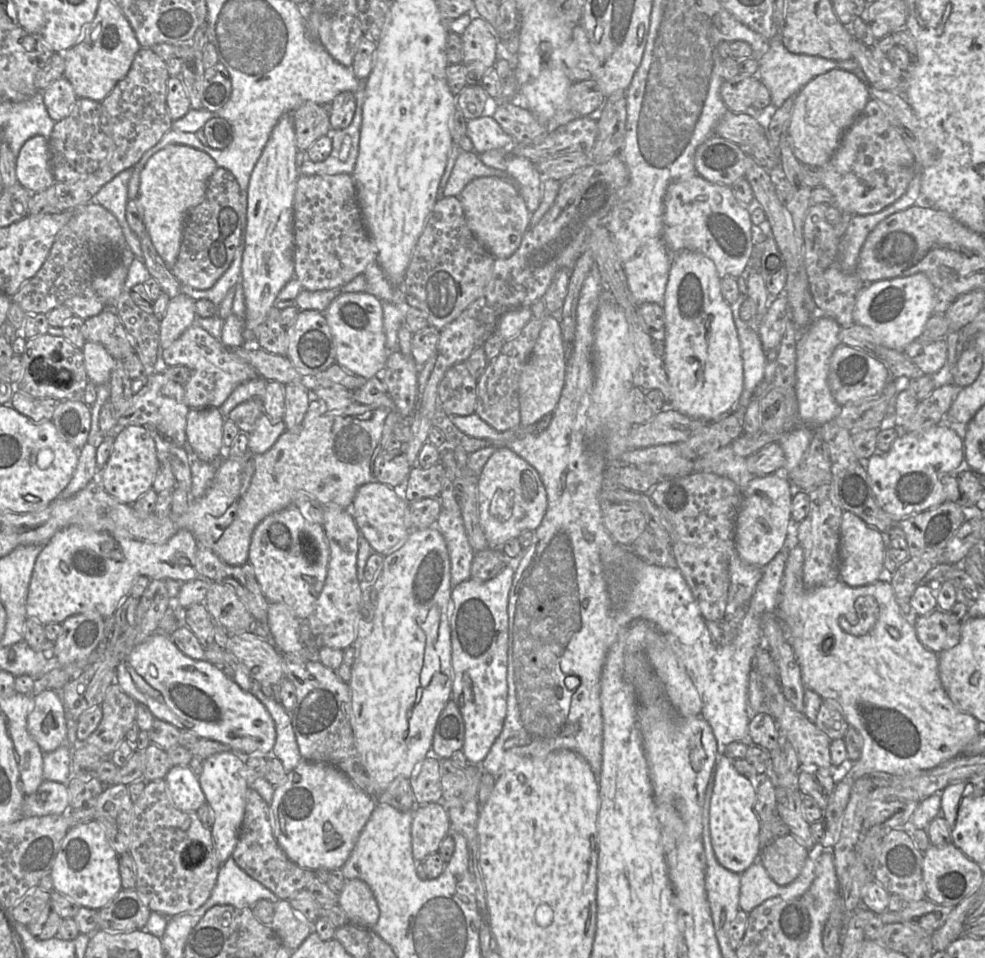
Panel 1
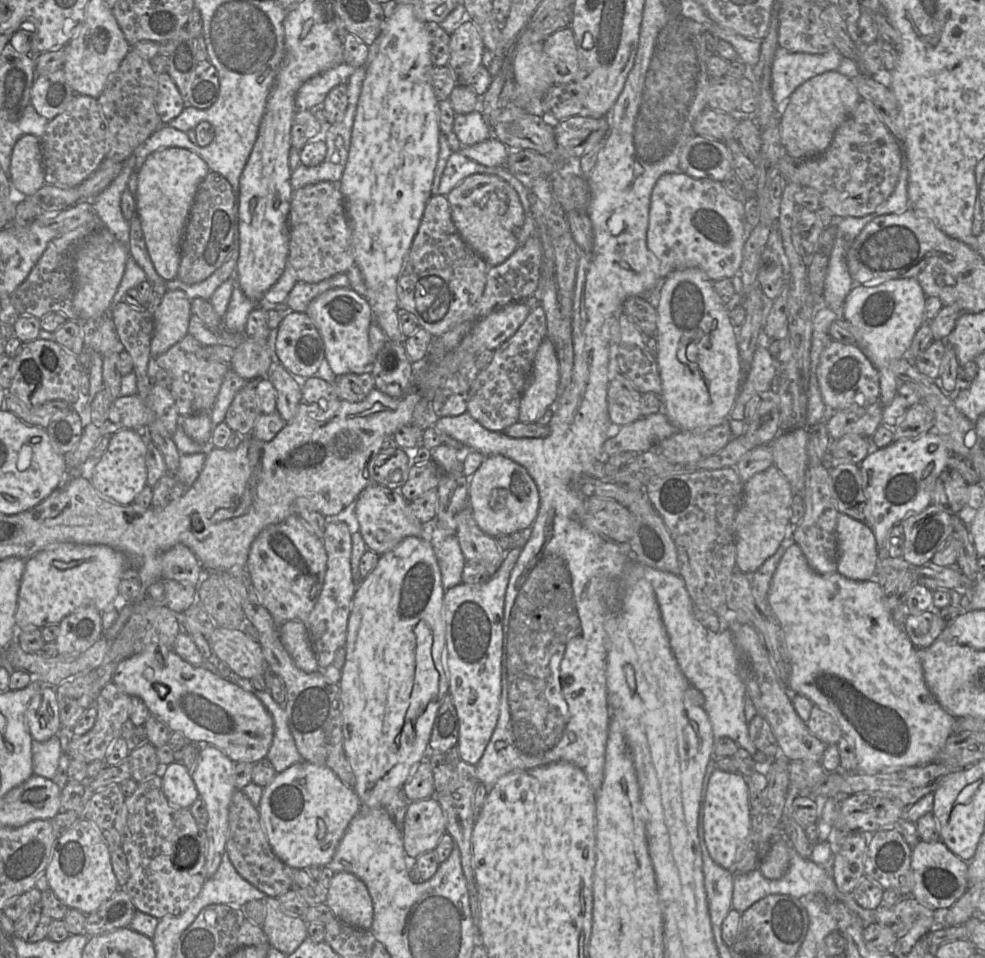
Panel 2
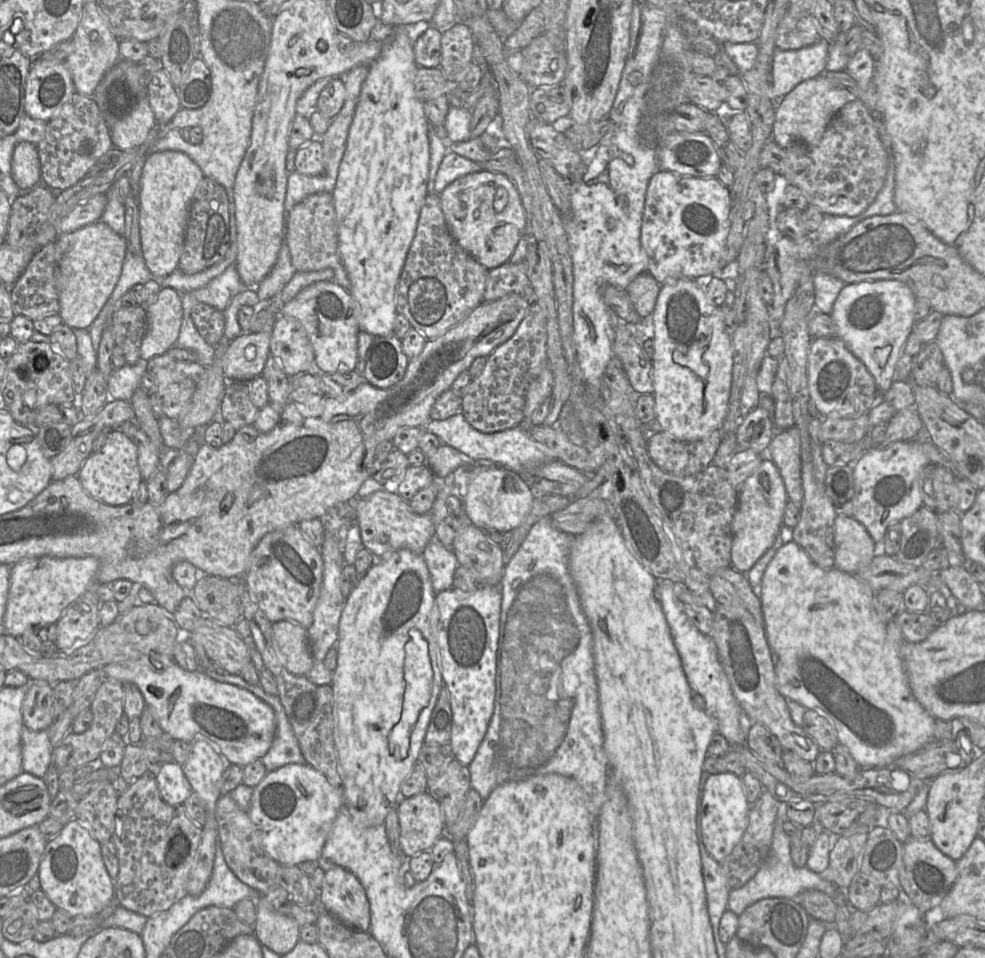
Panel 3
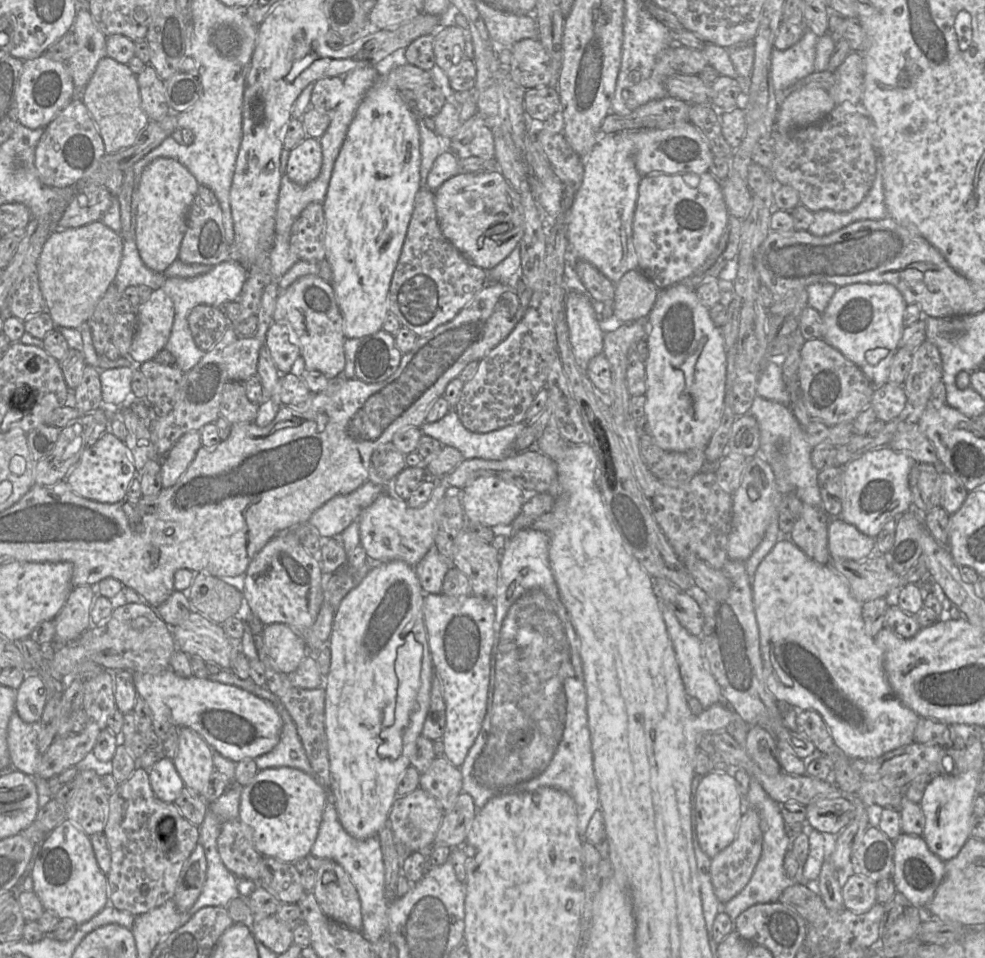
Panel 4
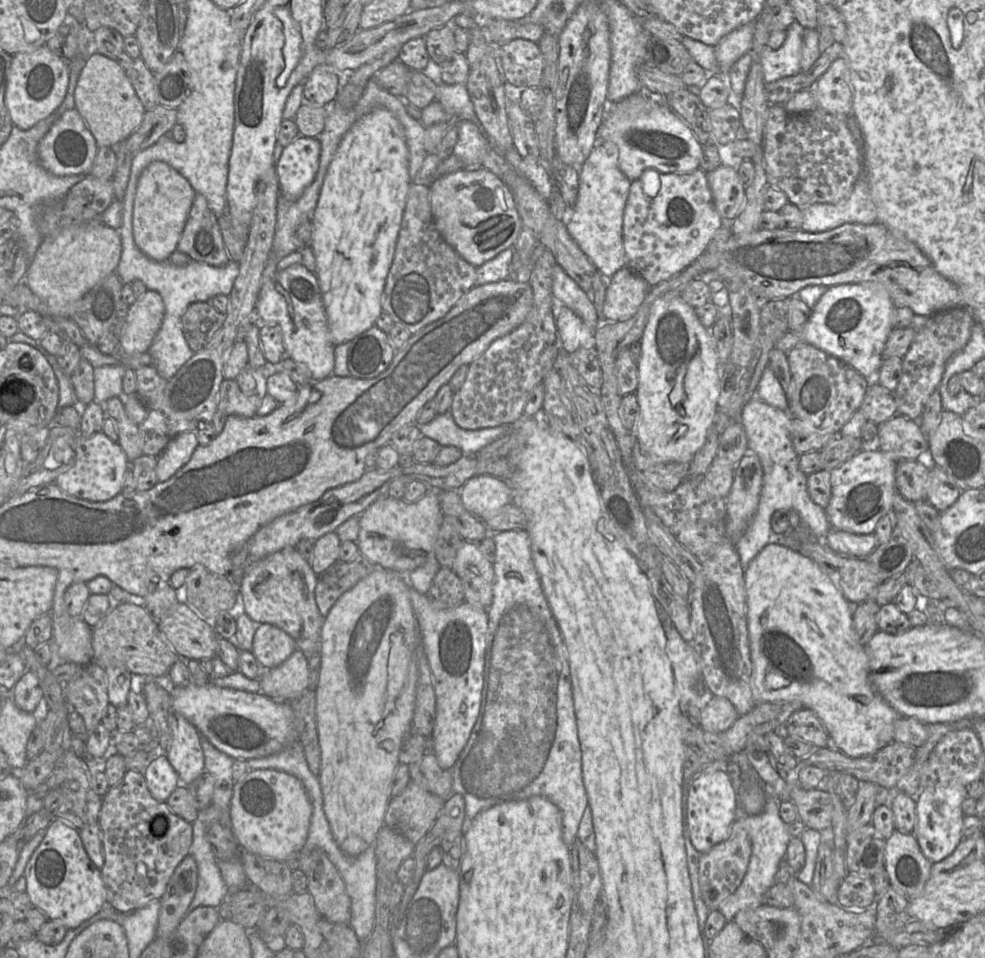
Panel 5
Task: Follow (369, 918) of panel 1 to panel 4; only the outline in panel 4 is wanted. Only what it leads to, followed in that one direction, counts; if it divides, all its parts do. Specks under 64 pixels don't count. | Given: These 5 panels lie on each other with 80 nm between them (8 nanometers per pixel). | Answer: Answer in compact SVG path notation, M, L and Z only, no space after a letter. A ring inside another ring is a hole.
M328 860L316 870L313 894L322 912L352 930L362 930L361 904L349 875Z

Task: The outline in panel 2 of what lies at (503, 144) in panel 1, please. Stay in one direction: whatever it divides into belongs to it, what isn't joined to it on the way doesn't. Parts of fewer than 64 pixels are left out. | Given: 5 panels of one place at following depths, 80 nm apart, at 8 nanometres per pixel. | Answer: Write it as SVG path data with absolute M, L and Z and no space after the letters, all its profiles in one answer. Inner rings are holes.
M478 110L456 114L453 132L462 146L471 146L493 136L491 126Z

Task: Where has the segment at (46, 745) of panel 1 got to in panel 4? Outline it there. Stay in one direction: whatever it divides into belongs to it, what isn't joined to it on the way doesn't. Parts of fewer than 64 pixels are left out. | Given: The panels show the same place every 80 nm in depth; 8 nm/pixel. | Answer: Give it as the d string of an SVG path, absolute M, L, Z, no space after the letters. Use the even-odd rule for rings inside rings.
M28 673L16 692L15 711L27 723L41 721L49 695L41 678Z

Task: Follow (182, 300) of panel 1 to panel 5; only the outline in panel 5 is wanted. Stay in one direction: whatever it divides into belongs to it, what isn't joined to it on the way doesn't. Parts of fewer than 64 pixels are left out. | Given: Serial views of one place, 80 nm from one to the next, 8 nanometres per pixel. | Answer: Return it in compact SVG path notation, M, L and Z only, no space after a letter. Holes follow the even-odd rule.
M148 290L138 296L127 313L119 338L120 347L128 354L146 353L161 327L165 306L160 294Z

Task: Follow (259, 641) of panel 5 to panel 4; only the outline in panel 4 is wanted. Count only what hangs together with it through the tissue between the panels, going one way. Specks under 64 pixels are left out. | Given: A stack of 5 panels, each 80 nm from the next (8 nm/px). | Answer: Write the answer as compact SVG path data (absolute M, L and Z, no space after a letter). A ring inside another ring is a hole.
M285 624L264 626L262 638L270 663L278 672L294 672L308 654L305 641Z

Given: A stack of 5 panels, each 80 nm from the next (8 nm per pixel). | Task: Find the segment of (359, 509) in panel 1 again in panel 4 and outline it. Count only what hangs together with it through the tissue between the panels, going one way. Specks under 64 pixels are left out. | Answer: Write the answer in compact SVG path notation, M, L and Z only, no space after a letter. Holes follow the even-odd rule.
M444 480L436 481L429 500L420 508L412 508L407 501L388 493L386 490L369 505L358 519L360 545L365 550L368 561L385 563L400 560L415 567L435 546L436 509L448 496L459 495L459 488L453 488Z

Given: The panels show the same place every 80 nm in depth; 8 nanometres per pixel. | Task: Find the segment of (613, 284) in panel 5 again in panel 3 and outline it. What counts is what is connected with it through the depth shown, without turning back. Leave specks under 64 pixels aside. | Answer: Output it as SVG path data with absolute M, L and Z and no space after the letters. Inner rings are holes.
M641 273L626 287L638 315L644 318L652 316L661 285L649 274Z

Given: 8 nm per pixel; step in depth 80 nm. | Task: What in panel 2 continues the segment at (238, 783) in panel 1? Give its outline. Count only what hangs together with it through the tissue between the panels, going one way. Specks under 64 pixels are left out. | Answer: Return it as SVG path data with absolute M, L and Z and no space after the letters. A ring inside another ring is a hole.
M199 745L199 762L196 769L191 773L191 777L208 812L208 821L204 829L207 847L205 863L206 880L217 871L223 854L226 851L229 833L229 805L233 794L237 791L233 781L234 765L235 763L219 748L213 745Z

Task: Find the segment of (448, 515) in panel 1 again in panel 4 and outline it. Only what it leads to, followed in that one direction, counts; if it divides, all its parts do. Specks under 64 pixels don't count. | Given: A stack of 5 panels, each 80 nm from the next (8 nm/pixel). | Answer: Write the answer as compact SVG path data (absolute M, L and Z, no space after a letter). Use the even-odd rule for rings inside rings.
M433 545L414 567L425 594L440 594L442 592L443 580L450 567L450 561L445 560Z

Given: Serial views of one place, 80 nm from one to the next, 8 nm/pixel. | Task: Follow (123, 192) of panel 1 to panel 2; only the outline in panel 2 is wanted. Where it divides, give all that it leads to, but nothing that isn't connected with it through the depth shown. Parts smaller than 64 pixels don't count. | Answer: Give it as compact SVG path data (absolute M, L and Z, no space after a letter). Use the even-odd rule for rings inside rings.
M132 155L126 162L123 163L119 175L104 189L101 193L95 196L90 202L93 211L97 216L99 223L106 227L123 245L128 246L130 238L129 221L127 221L121 210L121 196L128 188L128 181L131 174L135 171L135 157Z

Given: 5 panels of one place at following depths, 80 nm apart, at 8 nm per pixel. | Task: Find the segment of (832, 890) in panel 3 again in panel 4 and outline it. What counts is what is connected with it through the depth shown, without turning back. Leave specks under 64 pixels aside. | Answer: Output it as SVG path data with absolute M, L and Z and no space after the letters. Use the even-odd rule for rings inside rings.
M751 779L746 801L747 809L752 807L760 816L760 825L763 833L762 852L745 887L731 899L722 903L722 911L732 920L735 920L741 912L752 905L776 902L784 889L796 884L793 878L787 876L783 867L784 857L790 849L791 839L787 836L784 829L786 822L781 814L780 804L766 793L756 779Z

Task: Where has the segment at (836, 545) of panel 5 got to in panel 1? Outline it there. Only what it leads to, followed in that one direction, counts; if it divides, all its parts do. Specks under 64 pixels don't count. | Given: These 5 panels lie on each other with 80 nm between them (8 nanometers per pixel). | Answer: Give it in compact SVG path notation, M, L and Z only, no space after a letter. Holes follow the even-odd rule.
M843 511L840 526L840 579L858 587L878 581L884 569L885 536L850 511Z

